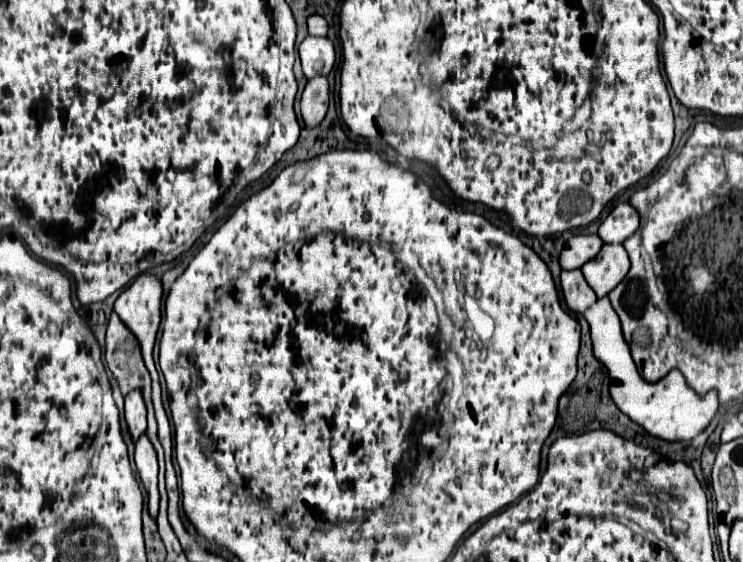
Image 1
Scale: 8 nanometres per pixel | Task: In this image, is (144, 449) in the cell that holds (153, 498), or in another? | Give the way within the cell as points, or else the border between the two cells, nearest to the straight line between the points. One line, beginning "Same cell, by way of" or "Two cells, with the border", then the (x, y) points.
Same cell, by way of (150, 474)

